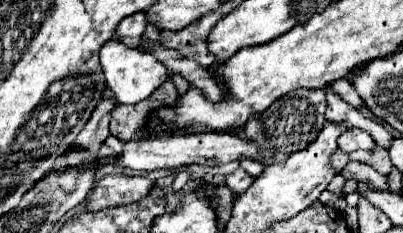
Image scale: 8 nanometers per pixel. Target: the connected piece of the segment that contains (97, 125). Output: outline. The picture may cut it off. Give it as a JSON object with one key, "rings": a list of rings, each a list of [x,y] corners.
{"rings":[[[103,100],[91,114],[89,122],[85,124],[85,128],[79,132],[75,146],[79,148],[87,148],[91,152],[97,152],[101,142],[105,142],[105,138],[109,136],[109,118],[111,118],[111,108],[113,102],[111,100]]]}

